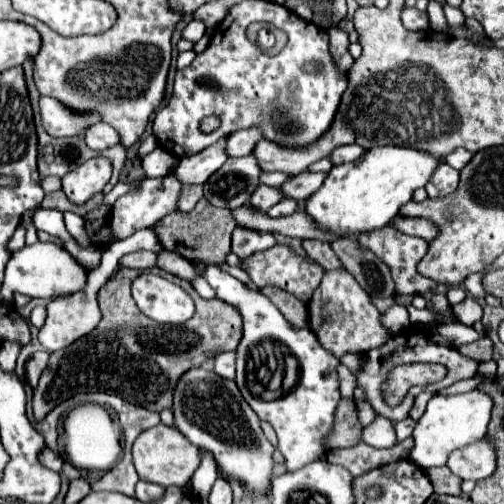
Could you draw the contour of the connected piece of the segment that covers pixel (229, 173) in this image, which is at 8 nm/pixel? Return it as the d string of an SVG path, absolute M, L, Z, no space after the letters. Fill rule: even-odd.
M254 155L232 157L204 183L204 197L216 207L238 209L260 185L260 175L262 169Z

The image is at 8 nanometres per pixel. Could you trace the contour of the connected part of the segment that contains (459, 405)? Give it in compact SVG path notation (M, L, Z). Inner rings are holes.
M468 391L462 395L450 395L450 397L442 397L442 395L432 397L428 401L424 415L414 427L414 433L412 433L414 447L410 449L410 461L414 461L422 469L446 465L448 455L454 449L476 443L486 435L488 423L490 423L490 411L492 411L492 399L480 391Z

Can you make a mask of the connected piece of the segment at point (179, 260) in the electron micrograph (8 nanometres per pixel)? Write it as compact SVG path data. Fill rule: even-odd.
M162 249L158 253L158 263L156 263L158 269L170 273L170 275L176 275L184 281L194 281L198 277L198 271L194 269L194 265L190 261L186 261L182 255L178 253L170 253L166 249Z

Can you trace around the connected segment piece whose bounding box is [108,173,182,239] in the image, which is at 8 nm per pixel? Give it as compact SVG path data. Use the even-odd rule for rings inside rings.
M168 173L164 177L144 177L142 179L142 187L122 195L114 207L112 207L112 213L110 213L110 227L114 229L114 235L118 239L126 239L130 237L134 231L138 229L146 229L146 227L152 227L156 221L160 221L164 215L168 213L176 213L178 211L178 197L180 197L180 191L182 191L182 183L180 179L174 175L174 173Z

